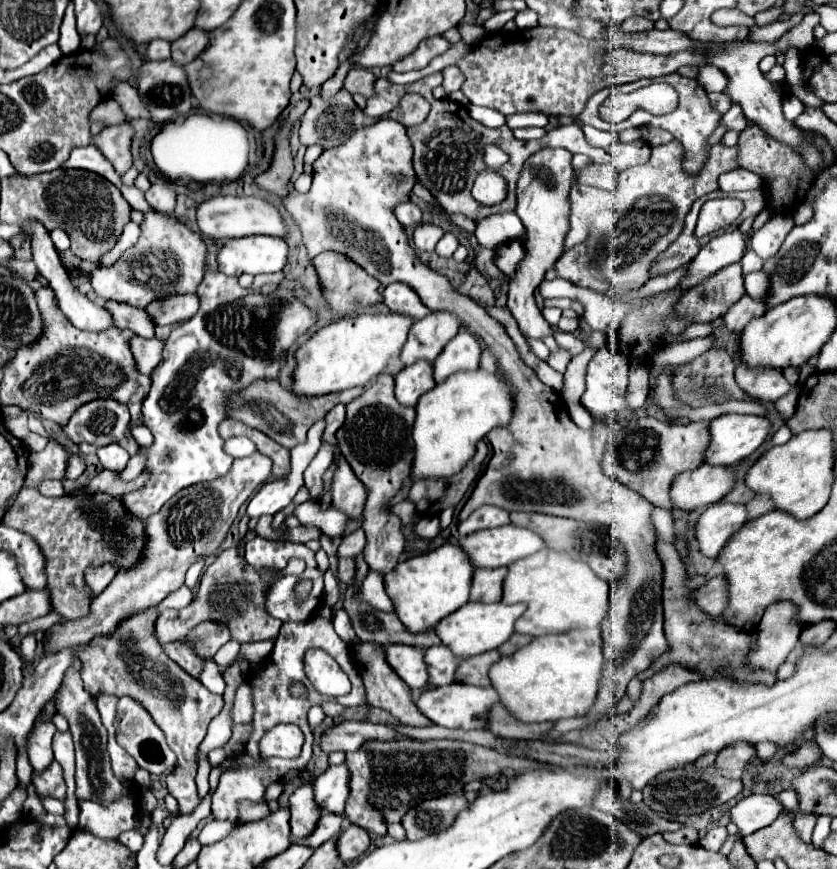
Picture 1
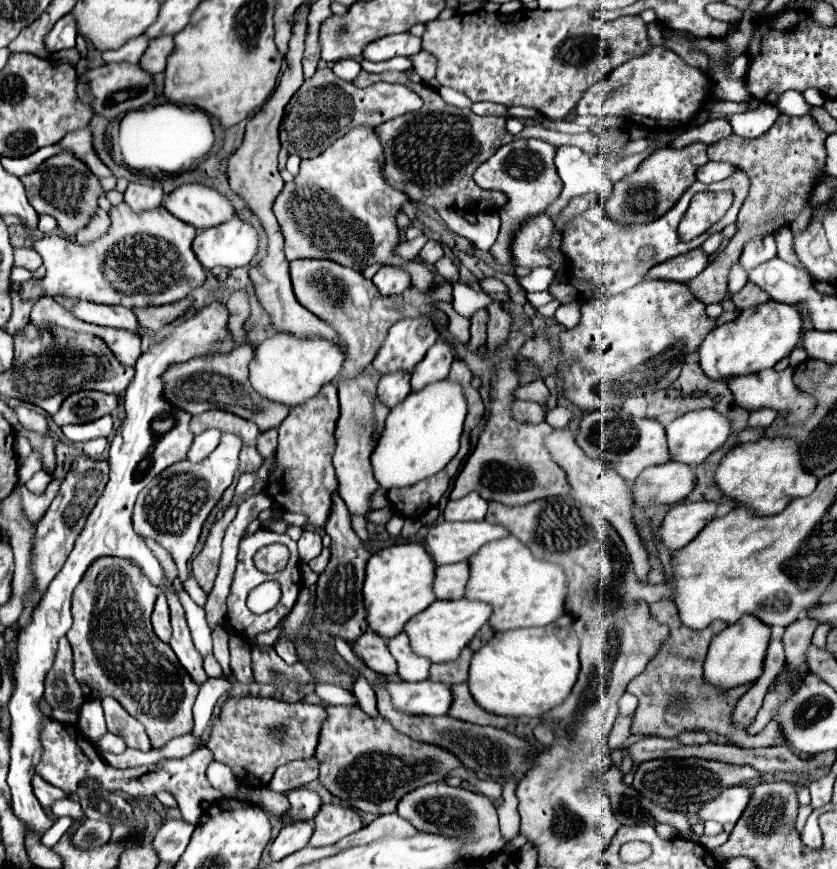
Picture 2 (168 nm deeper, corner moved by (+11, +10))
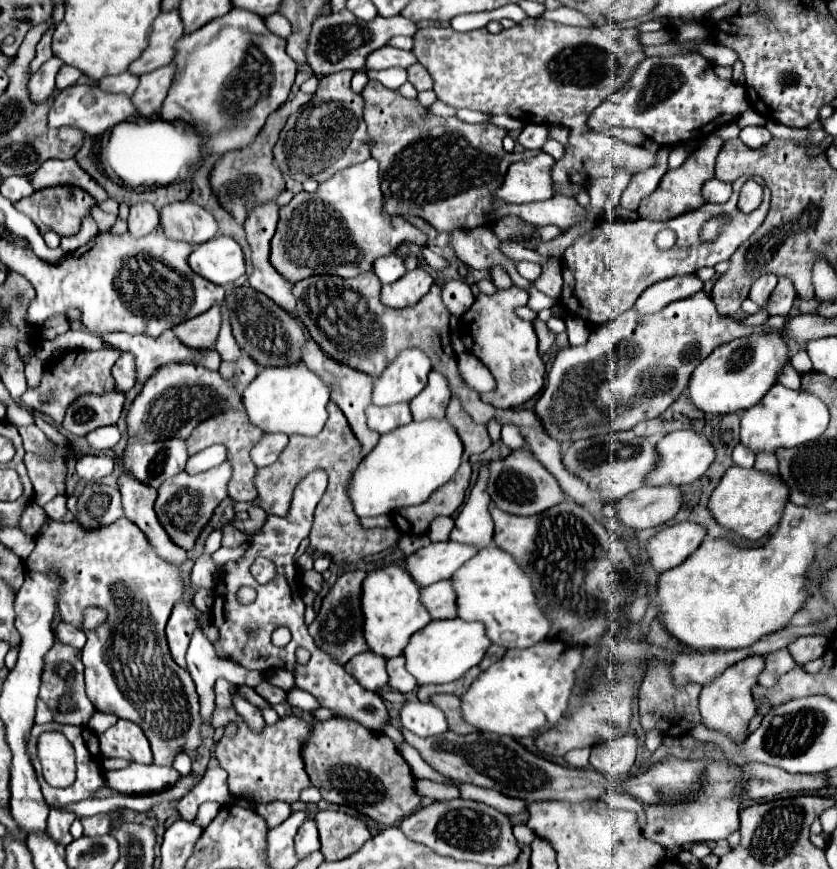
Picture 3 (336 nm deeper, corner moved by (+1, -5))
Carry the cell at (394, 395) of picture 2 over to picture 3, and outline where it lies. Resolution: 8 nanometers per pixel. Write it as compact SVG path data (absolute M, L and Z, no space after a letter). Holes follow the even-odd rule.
M397 403L397 405L387 405L387 407L369 405L365 415L367 415L367 423L369 423L371 431L377 431L379 435L389 433L389 431L413 421L407 403Z

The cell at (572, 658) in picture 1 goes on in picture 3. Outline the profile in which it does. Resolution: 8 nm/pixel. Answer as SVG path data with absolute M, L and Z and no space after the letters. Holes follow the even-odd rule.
M541 641L529 649L509 649L505 657L483 671L461 697L461 715L477 731L511 735L511 737L539 737L553 729L567 709L567 699L575 685L575 669L581 665L581 649L561 641Z

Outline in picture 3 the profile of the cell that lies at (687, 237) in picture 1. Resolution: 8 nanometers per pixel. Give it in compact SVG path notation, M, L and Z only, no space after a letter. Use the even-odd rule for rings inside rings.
M743 175L739 179L732 183L733 192L731 199L723 205L715 205L715 203L705 203L703 207L695 209L695 211L687 211L679 217L673 217L669 221L649 221L649 219L635 219L635 221L611 221L611 223L605 223L605 225L597 225L593 227L589 233L581 235L573 245L569 245L561 257L561 265L563 265L563 289L561 289L561 297L559 297L559 303L569 311L569 313L575 313L575 315L581 315L585 321L591 321L595 325L605 325L609 323L611 319L619 317L621 313L625 313L627 309L633 307L635 299L653 283L657 281L663 281L663 279L669 279L669 277L675 277L675 275L691 275L695 273L697 269L701 267L715 267L717 263L721 261L727 261L735 249L745 243L751 233L763 223L767 211L769 211L769 189L765 185L765 181L761 177L751 177L751 175ZM753 179L757 181L761 187L763 187L763 201L761 205L749 213L749 215L744 215L737 208L737 202L739 198L739 193L745 182ZM716 215L729 215L731 218L730 222L727 223L717 239L705 243L699 239L701 235L701 227L707 219ZM661 229L673 229L677 233L677 241L675 245L669 249L669 251L661 251L657 249L655 245L655 235L661 231Z

